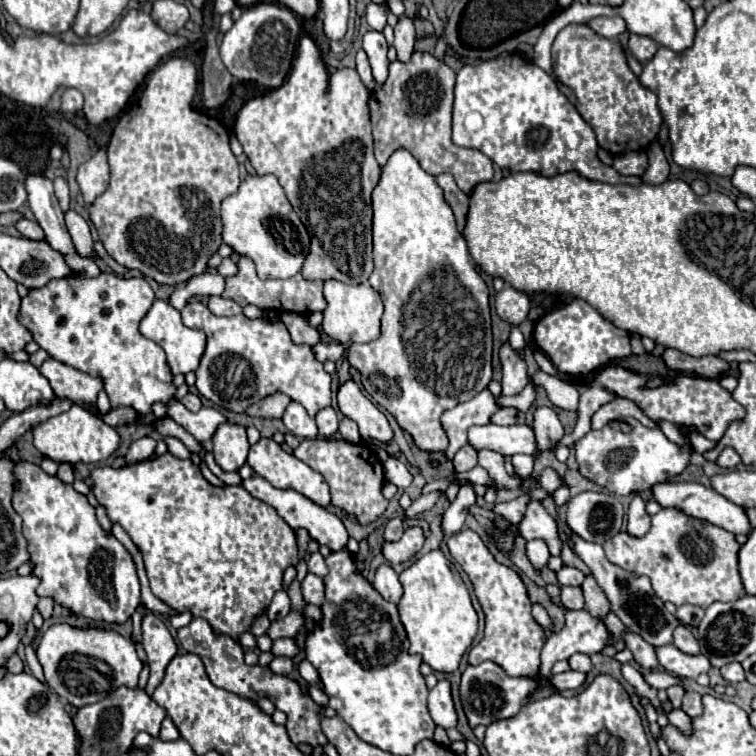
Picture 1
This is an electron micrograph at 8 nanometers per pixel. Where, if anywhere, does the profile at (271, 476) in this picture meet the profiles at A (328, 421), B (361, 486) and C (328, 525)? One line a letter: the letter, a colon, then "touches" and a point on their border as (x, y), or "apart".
A: apart
B: touches (318, 473)
C: touches (292, 489)

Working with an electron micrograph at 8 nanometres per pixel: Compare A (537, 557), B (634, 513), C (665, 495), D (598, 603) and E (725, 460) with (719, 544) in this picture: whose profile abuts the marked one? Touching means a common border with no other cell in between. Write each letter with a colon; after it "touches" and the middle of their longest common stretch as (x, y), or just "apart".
A: apart
B: touches (644, 534)
C: touches (699, 519)
D: apart
E: apart

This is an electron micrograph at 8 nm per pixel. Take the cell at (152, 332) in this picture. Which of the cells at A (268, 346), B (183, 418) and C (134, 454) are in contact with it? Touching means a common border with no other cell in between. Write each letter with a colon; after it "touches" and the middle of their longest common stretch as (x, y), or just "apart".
A: touches (197, 330)
B: apart
C: apart

